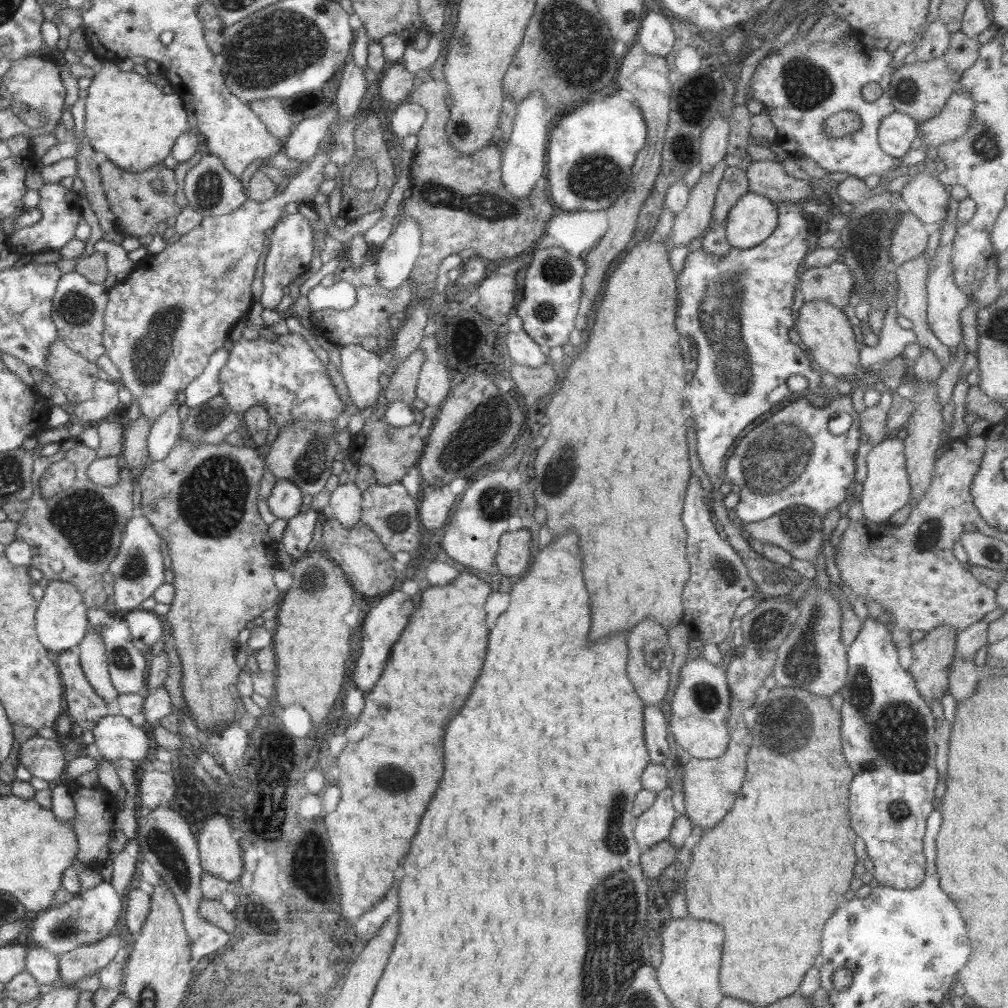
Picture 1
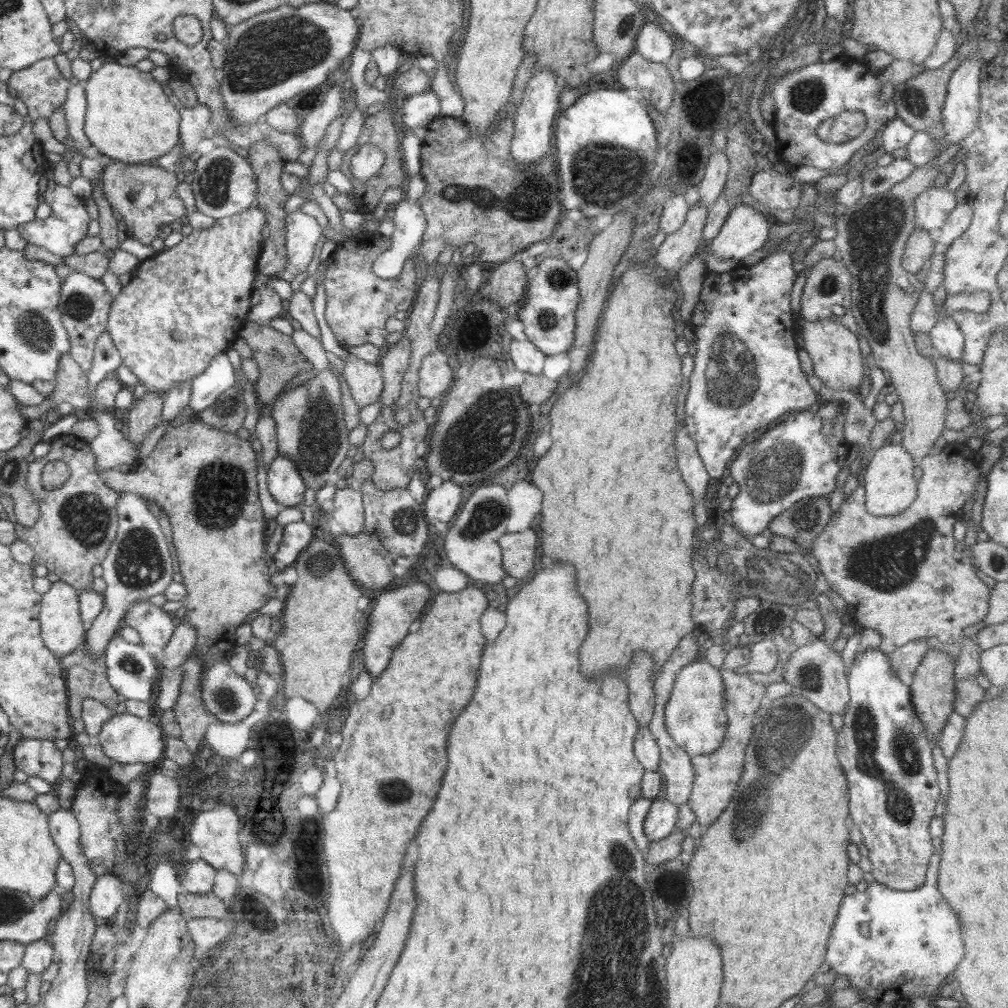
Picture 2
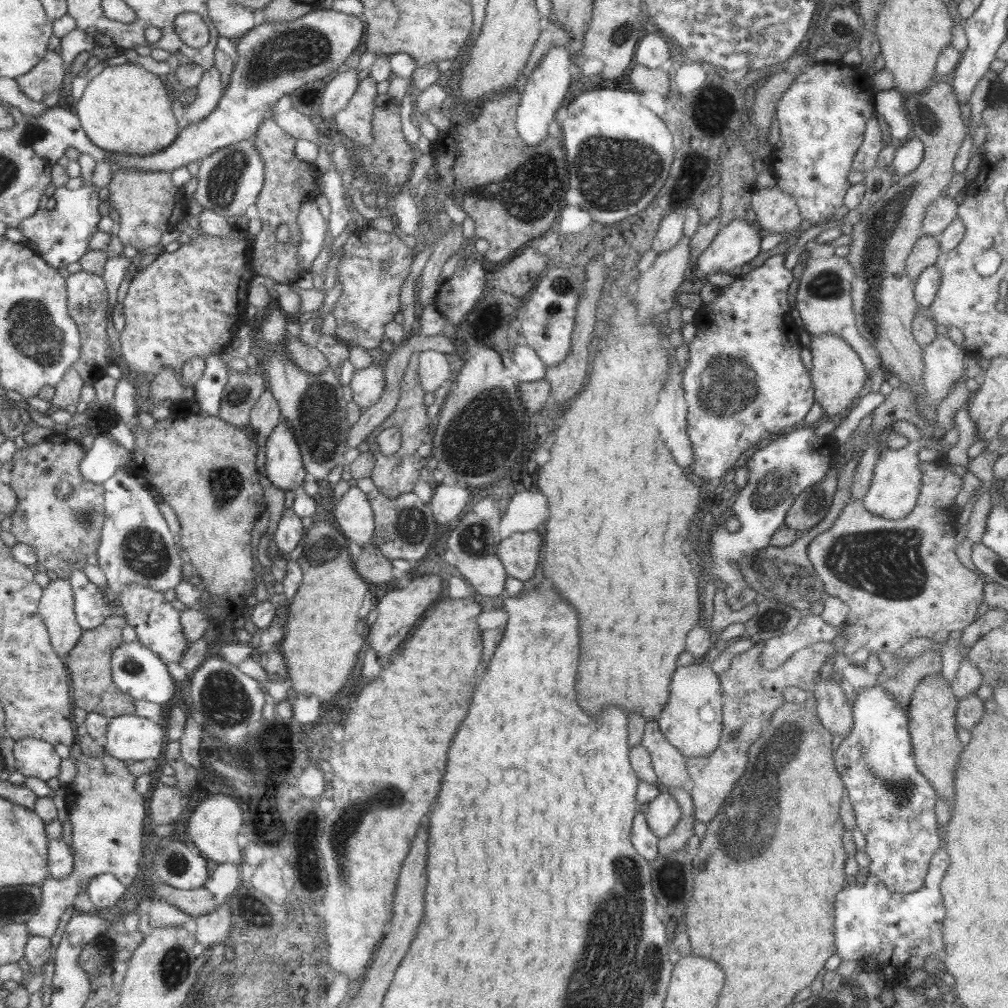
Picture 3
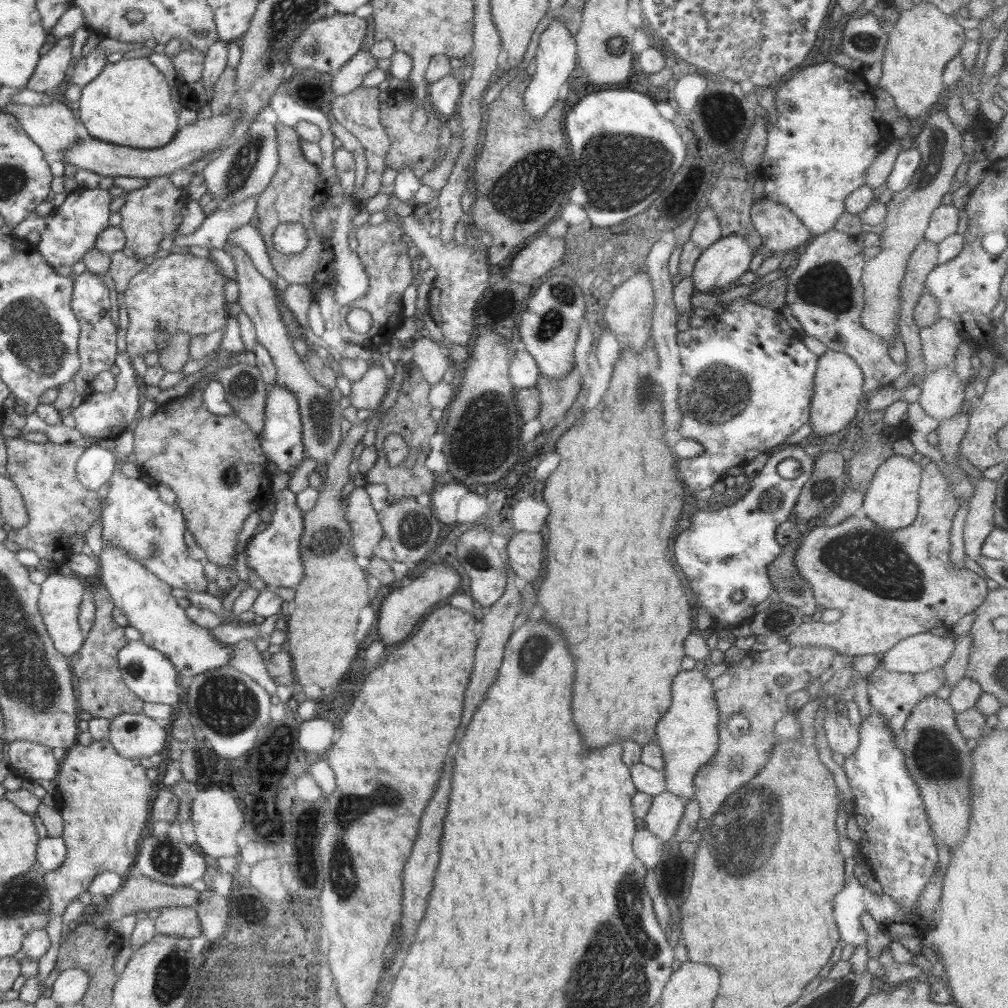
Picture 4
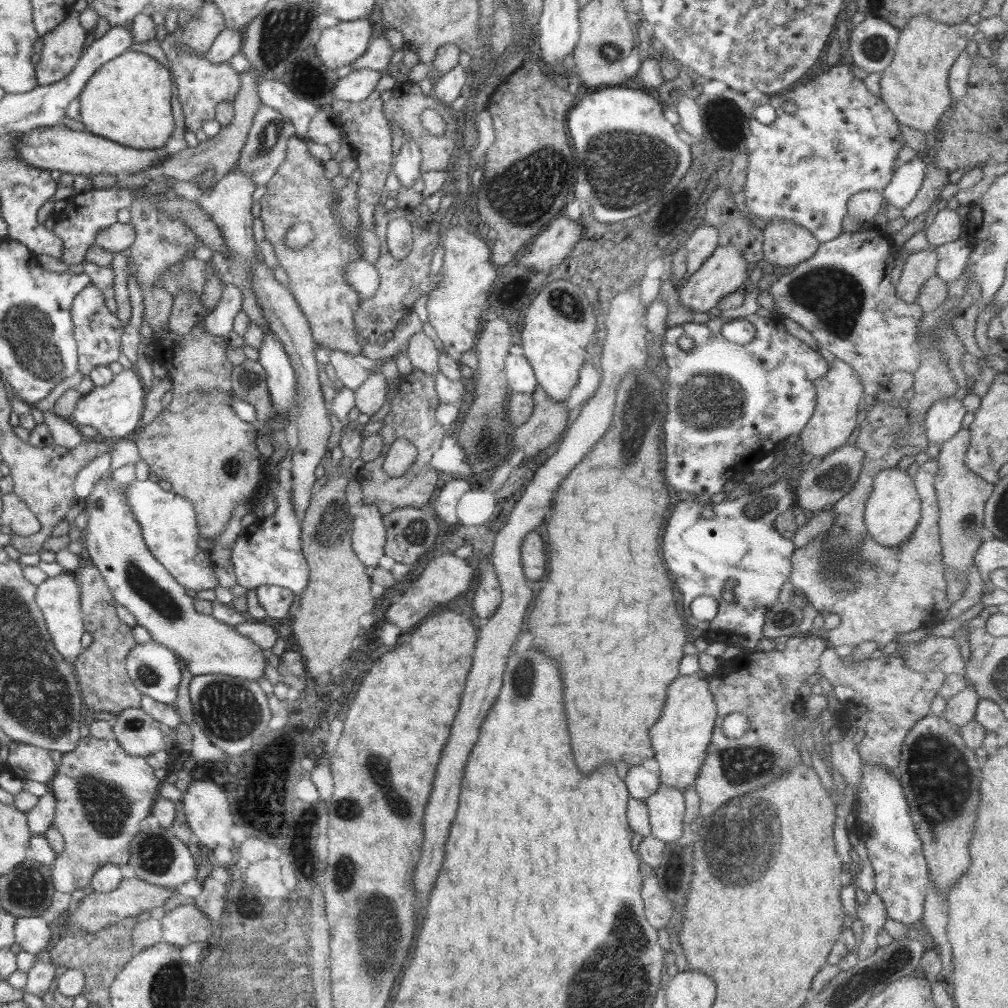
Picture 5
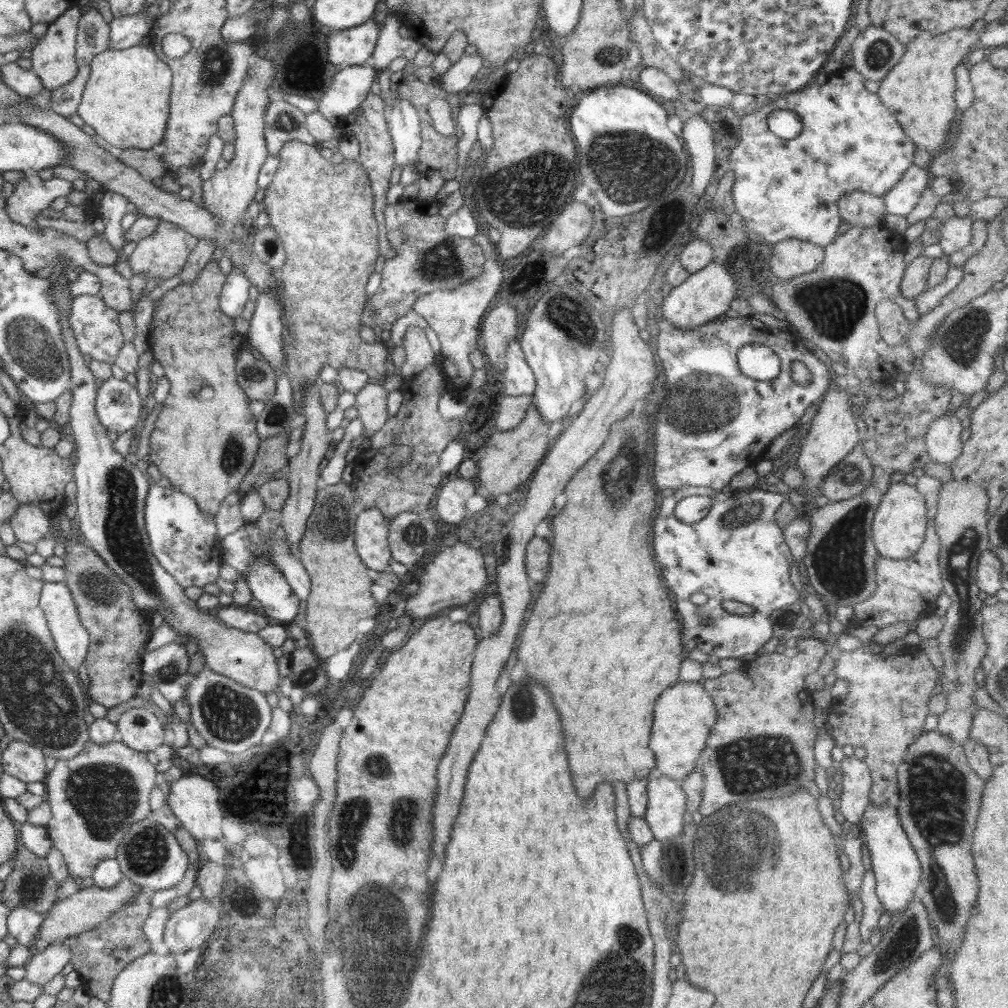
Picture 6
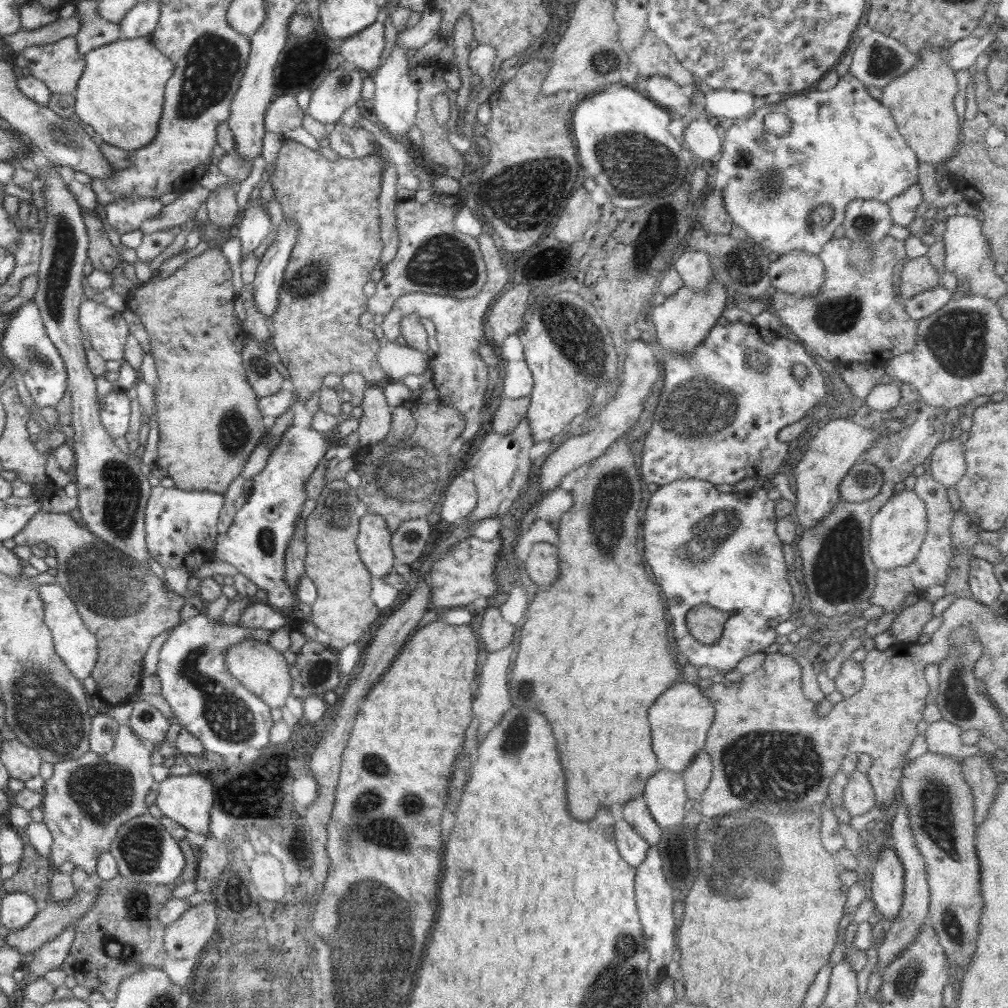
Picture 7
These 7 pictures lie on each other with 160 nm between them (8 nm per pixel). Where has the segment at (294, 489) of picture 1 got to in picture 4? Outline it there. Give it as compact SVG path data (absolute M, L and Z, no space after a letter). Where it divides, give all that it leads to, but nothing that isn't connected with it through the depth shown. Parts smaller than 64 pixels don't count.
M279 382L270 386L268 392L265 402L264 426L259 434L261 449L264 451L267 460L276 464L278 472L287 472L292 475L306 455L301 437L299 404L295 394Z

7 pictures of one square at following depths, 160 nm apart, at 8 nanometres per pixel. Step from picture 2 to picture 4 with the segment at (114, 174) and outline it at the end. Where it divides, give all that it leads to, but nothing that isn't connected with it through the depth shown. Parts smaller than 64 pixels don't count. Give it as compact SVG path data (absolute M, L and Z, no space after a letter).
M154 177L142 188L126 194L126 202L120 208L122 222L119 227L124 231L125 247L130 248L140 260L150 261L162 254L158 244L166 238L166 234L175 234L183 220L182 210L190 201L186 189L176 188L168 177Z

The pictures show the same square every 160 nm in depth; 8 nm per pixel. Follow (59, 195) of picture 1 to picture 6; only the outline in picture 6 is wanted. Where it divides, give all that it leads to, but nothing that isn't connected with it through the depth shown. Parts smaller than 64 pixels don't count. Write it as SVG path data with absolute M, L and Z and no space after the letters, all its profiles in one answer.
M104 190L104 196L97 205L92 206L90 204L88 201L85 205L91 209L90 216L97 214L102 217L105 226L103 234L108 239L108 242L117 251L121 252L122 247L128 242L123 237L124 231L120 226L120 222L127 214L134 214L139 217L140 211L126 197L106 190Z

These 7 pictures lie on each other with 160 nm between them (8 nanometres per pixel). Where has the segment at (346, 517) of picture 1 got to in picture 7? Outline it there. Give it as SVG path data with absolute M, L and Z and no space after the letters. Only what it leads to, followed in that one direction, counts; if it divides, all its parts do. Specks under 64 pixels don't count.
M367 513L359 519L356 539L360 560L371 576L385 579L394 571L395 556L391 547L391 532L379 514Z

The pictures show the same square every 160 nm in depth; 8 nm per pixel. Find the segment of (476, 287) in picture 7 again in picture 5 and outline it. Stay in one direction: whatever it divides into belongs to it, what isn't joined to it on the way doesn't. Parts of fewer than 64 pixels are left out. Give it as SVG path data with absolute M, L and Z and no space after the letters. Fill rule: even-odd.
M392 203L384 206L379 205L374 212L374 220L375 226L380 229L379 233L381 234L381 255L373 264L380 275L379 291L368 299L361 299L359 309L353 318L358 336L363 336L366 338L366 342L370 344L376 343L388 330L393 331L398 326L399 320L412 311L414 302L423 294L429 294L432 290L436 290L444 278L441 271L438 275L430 275L430 263L432 262L434 248L438 244L439 234L428 233L427 224L420 226L410 210L403 210ZM396 218L409 220L413 226L413 245L411 251L402 260L394 258L389 253L387 239L382 234L382 231L386 230L387 224ZM373 314L376 314L377 320L372 319Z

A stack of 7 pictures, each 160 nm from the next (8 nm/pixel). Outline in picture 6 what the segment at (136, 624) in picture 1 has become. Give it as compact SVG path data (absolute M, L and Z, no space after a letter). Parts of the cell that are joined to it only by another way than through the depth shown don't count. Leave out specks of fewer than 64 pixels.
M63 254L50 264L52 273L50 280L54 282L51 289L53 301L59 310L59 321L63 332L63 341L67 346L67 353L70 359L71 366L71 393L72 404L70 409L70 421L65 427L65 432L69 434L72 441L75 442L74 452L74 466L73 466L73 482L77 486L77 513L75 516L78 530L82 534L83 542L89 546L96 554L99 554L104 562L120 577L120 580L130 587L132 602L140 611L145 614L160 615L179 634L180 637L198 641L198 651L204 655L205 668L216 672L220 675L225 675L227 678L241 683L242 686L258 690L266 696L268 693L276 693L280 688L282 678L278 672L278 665L274 650L268 645L257 633L246 633L242 630L231 628L227 626L218 617L210 615L209 613L200 609L196 602L188 599L184 593L184 587L180 586L176 579L164 570L156 557L150 550L150 543L148 533L145 529L145 500L149 491L147 474L142 472L132 457L122 455L117 450L114 450L113 441L108 437L109 432L100 424L98 417L96 417L95 398L97 395L96 377L89 369L84 361L84 354L82 354L76 346L73 328L69 325L67 319L70 314L72 299L74 296L69 294L70 279L66 272L72 270L68 265L67 260L63 258Z

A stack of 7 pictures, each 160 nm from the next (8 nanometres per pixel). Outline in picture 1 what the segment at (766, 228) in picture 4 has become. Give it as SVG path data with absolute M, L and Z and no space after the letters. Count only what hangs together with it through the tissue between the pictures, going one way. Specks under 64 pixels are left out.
M777 160L752 161L747 170L747 179L750 191L766 196L775 205L802 203L810 199L813 191L808 181L789 177Z

